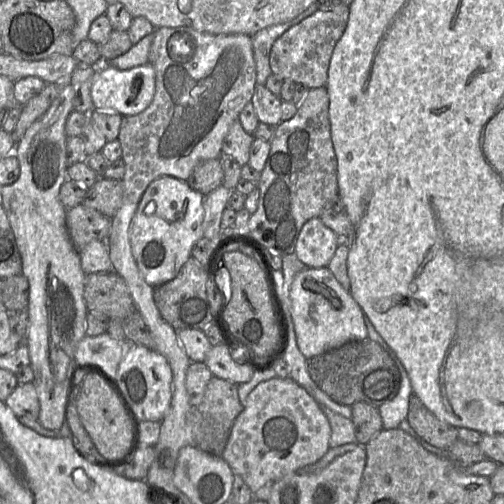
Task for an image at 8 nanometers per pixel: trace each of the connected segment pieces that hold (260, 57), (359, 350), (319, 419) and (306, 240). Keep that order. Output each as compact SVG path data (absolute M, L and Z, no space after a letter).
M288 22L277 24L264 28L251 37L257 85L265 85L267 78L272 73L269 60L273 43L291 27L292 23Z
M368 337L308 358L307 368L315 384L339 404L352 405L361 401L379 407L392 399L399 389L397 363L387 350Z
M274 377L267 381L259 383L252 392L248 395L243 410L235 419L226 447L221 455L225 462L229 465L234 474L239 475L251 492L254 494L269 481L277 481L278 479L297 472L300 468L311 465L323 457L330 449L329 442L331 437L331 426L325 413L322 411L318 402L307 392L307 390L296 383L291 378Z
M314 217L301 228L294 253L307 267L325 268L335 254L340 240L319 217Z

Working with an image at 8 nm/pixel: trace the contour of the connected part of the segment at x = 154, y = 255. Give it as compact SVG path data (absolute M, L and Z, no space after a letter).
M162 176L152 181L145 192L142 195L136 213L132 219L130 225L130 243L132 248L133 256L136 260L139 271L143 277L143 279L152 287L158 287L172 279L174 279L178 273L180 272L183 265L187 262L187 260L192 256L192 249L196 242L203 237L203 219L204 219L204 208L203 201L204 197L201 193L191 189L186 181L179 180L177 178L171 176Z

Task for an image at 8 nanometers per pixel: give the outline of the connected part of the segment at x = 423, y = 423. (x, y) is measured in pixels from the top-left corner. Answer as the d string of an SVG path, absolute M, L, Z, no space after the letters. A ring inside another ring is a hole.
M414 393L406 419L422 439L437 448L447 450L459 439L458 428L438 419Z

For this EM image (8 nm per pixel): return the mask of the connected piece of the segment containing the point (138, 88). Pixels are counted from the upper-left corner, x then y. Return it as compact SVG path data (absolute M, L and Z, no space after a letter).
M148 63L127 70L119 70L111 65L102 65L98 69L91 87L95 110L115 112L121 116L133 116L144 111L152 102L154 93L155 71Z

